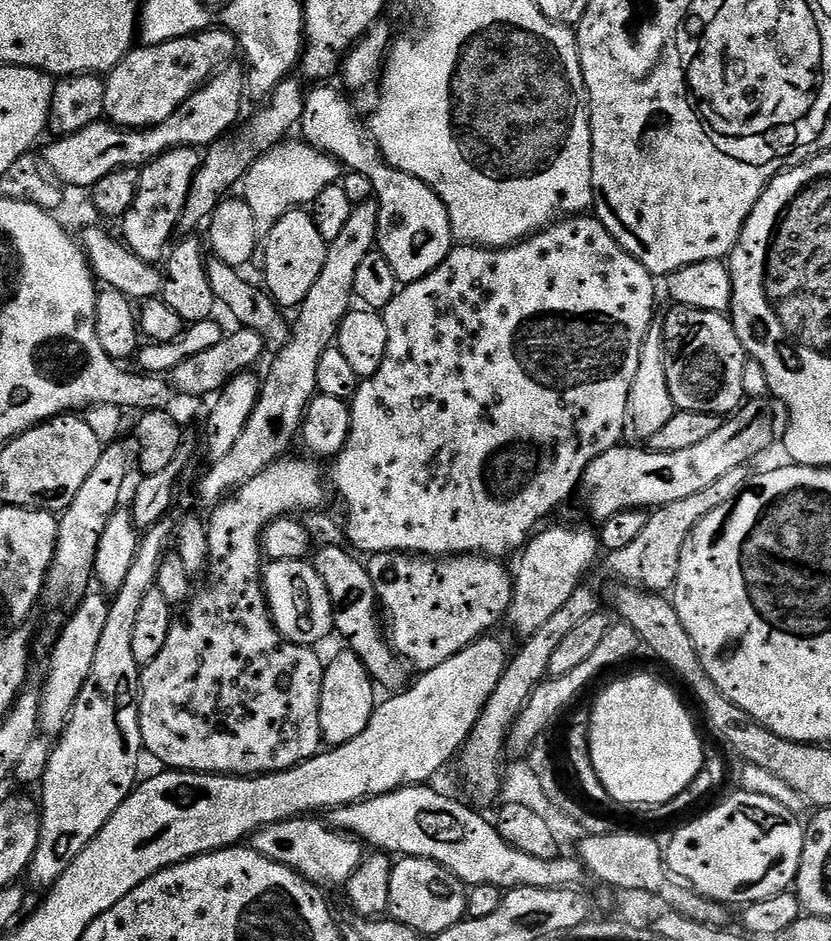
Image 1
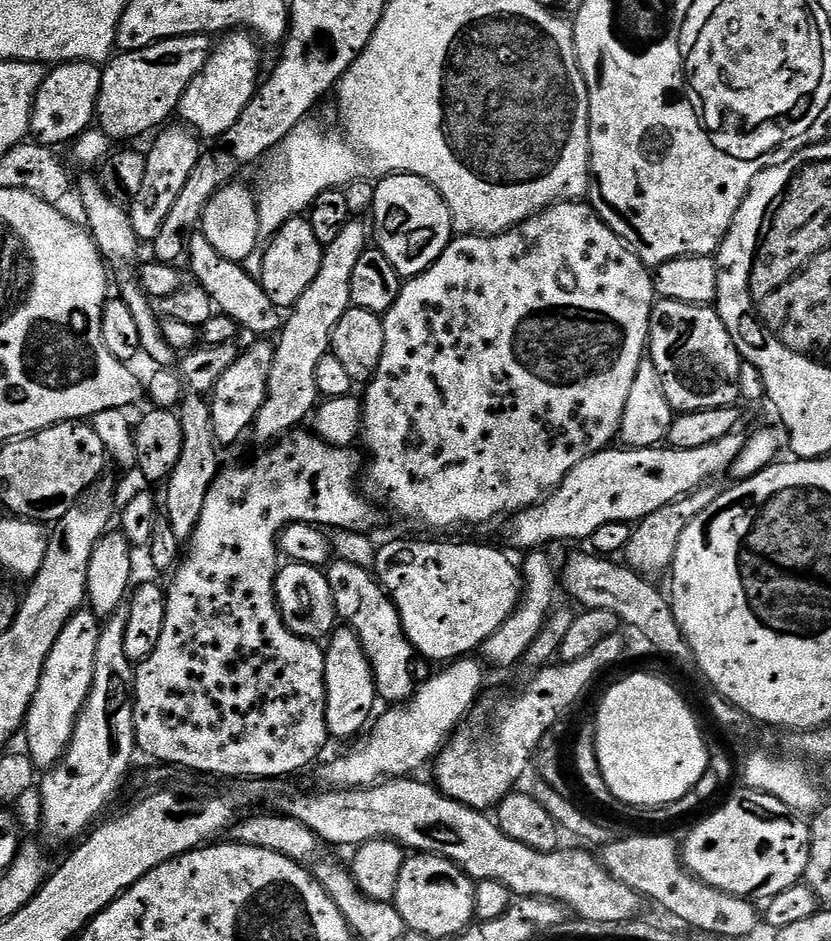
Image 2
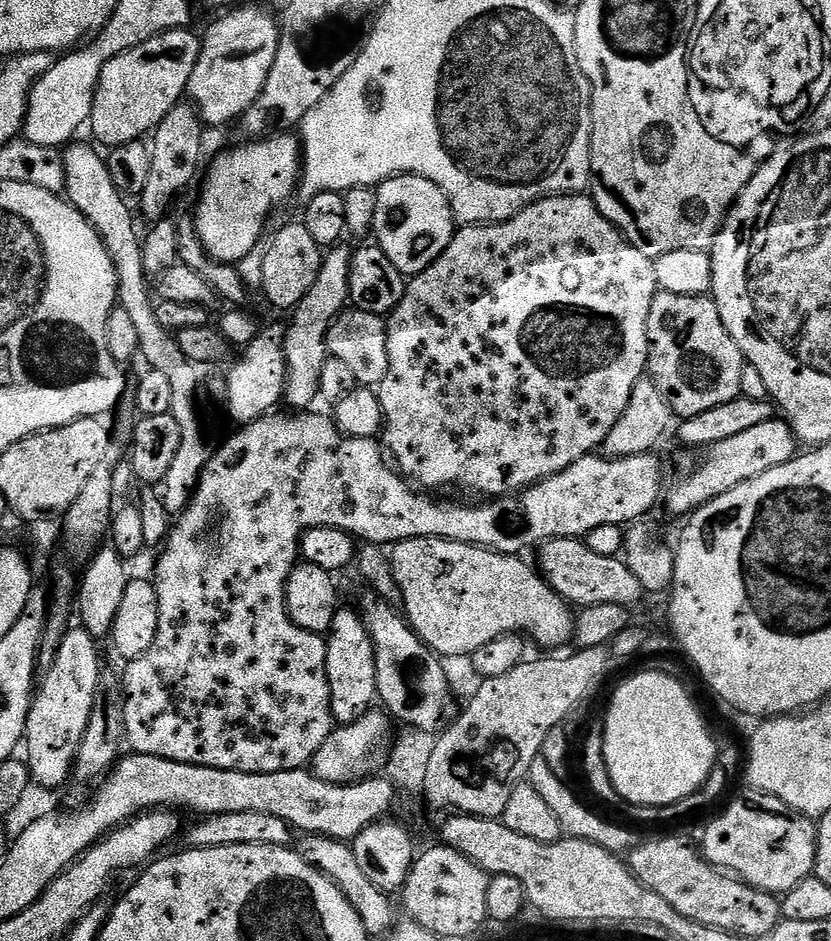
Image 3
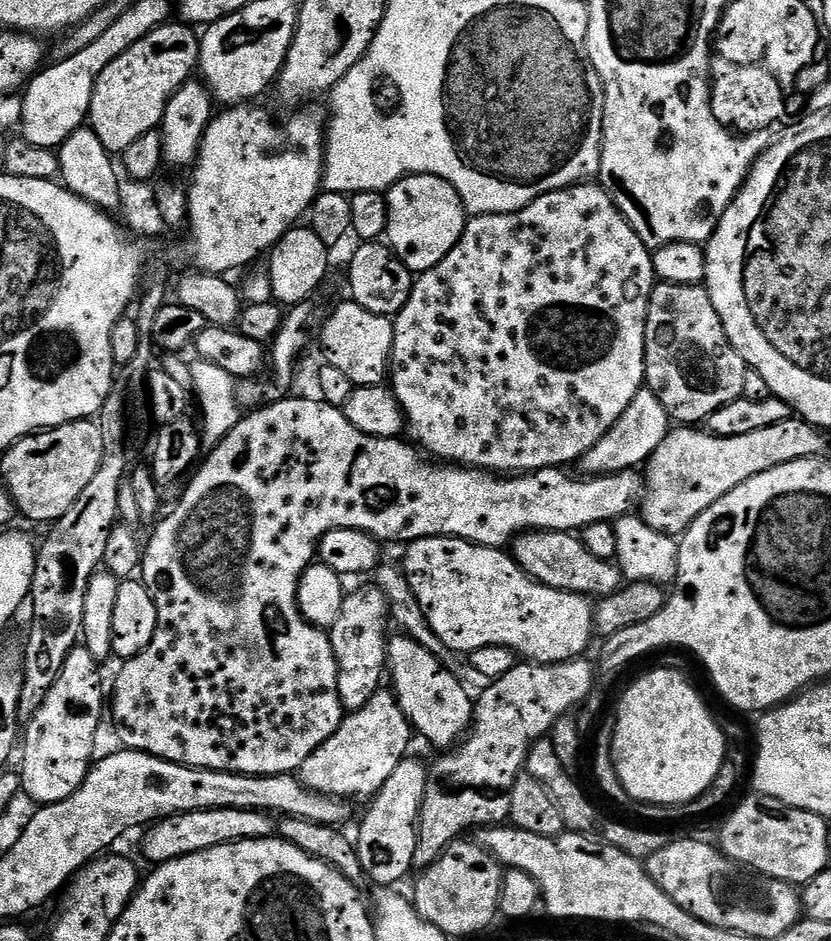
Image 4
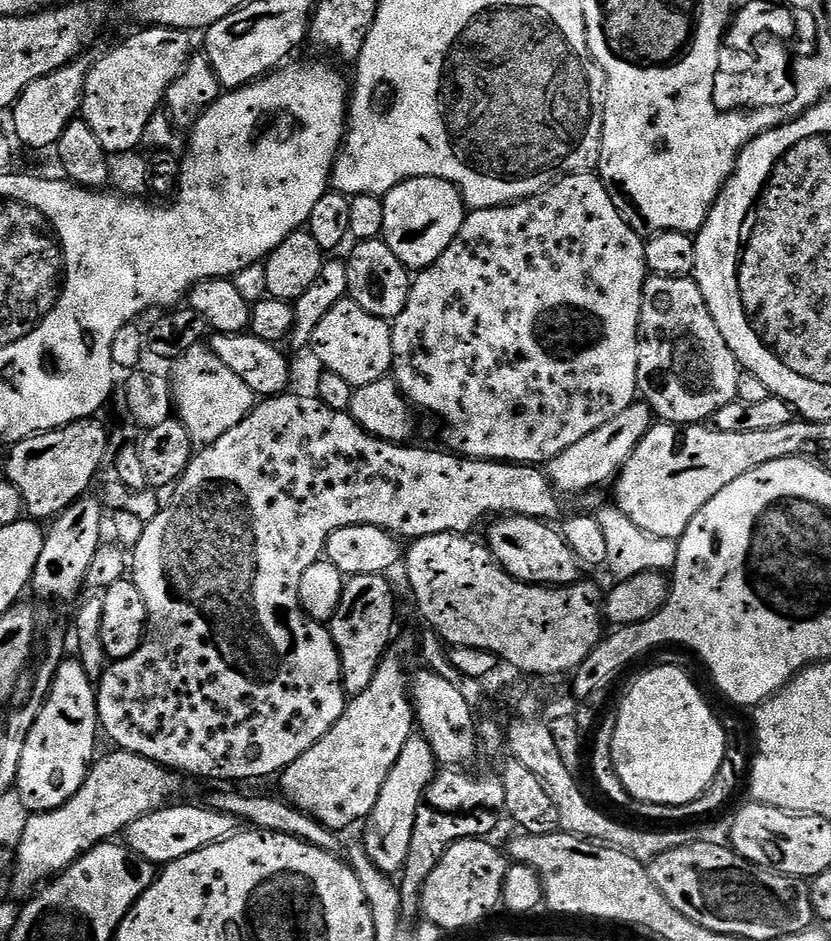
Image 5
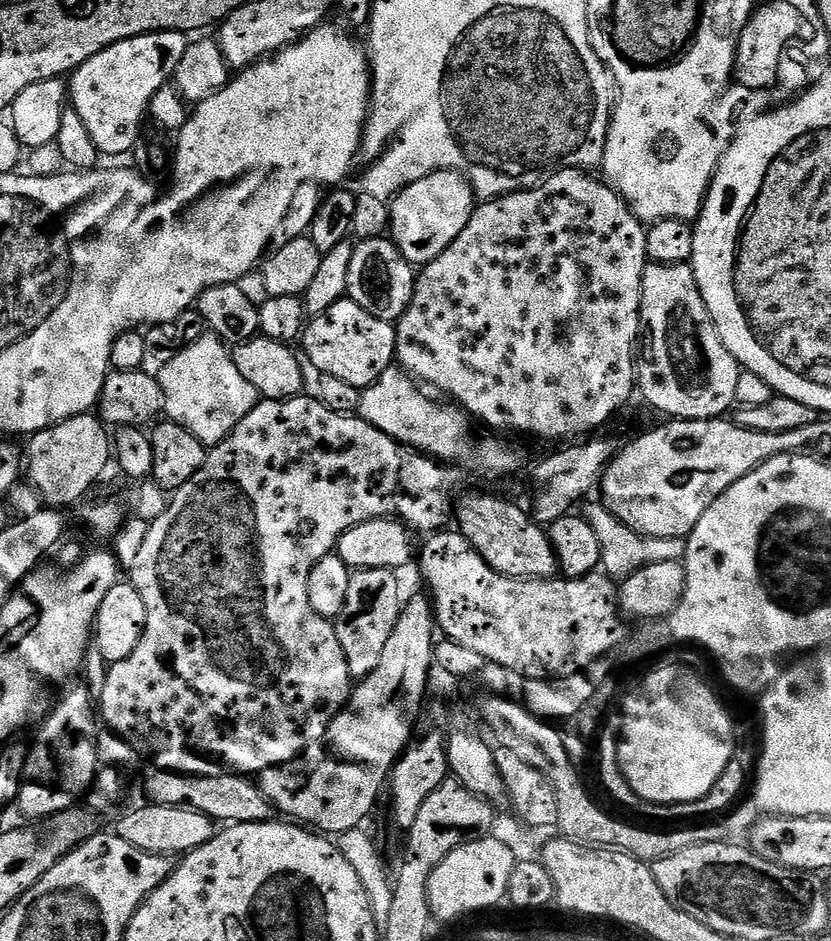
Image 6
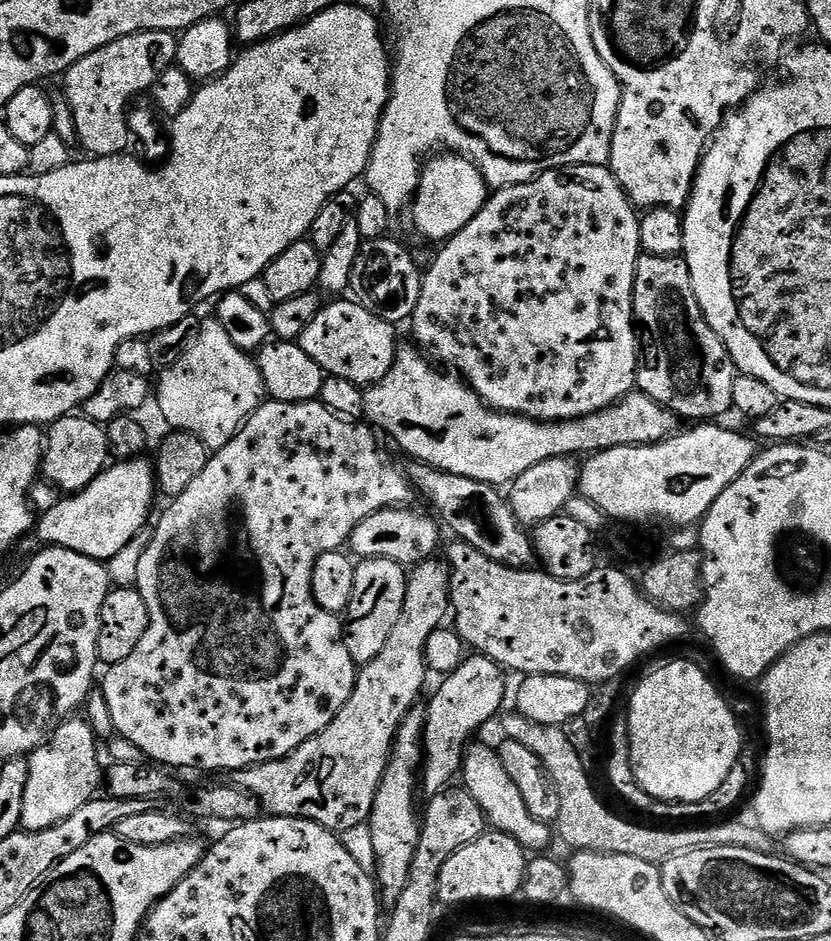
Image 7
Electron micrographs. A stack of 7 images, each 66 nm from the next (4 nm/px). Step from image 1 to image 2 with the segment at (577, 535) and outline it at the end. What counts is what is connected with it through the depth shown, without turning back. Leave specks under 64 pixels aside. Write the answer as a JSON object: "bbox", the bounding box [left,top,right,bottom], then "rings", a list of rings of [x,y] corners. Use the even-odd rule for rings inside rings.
{"bbox":[478,550,558,668],"rings":[[[532,550],[525,555],[528,557],[525,558],[524,564],[522,563],[523,592],[520,604],[512,616],[506,618],[506,622],[502,622],[502,626],[498,626],[498,630],[494,630],[494,634],[490,634],[490,638],[486,638],[486,642],[480,645],[478,652],[485,665],[491,666],[493,664],[496,668],[512,668],[515,664],[519,665],[523,661],[526,650],[530,650],[534,638],[538,638],[542,626],[548,621],[554,608],[552,603],[556,600],[556,588],[558,592],[558,564],[555,564],[546,553],[547,551],[544,550]]]}

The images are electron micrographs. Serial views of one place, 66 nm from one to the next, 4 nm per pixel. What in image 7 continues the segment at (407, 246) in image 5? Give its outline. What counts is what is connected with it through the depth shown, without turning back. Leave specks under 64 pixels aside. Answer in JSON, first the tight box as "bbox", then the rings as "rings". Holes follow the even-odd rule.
{"bbox":[410,154,489,242],"rings":[[[455,154],[433,155],[423,165],[420,186],[410,205],[412,224],[426,239],[447,242],[450,237],[461,232],[472,221],[474,214],[478,214],[478,210],[482,210],[489,195],[488,183],[482,178],[482,174],[472,161]]]}

